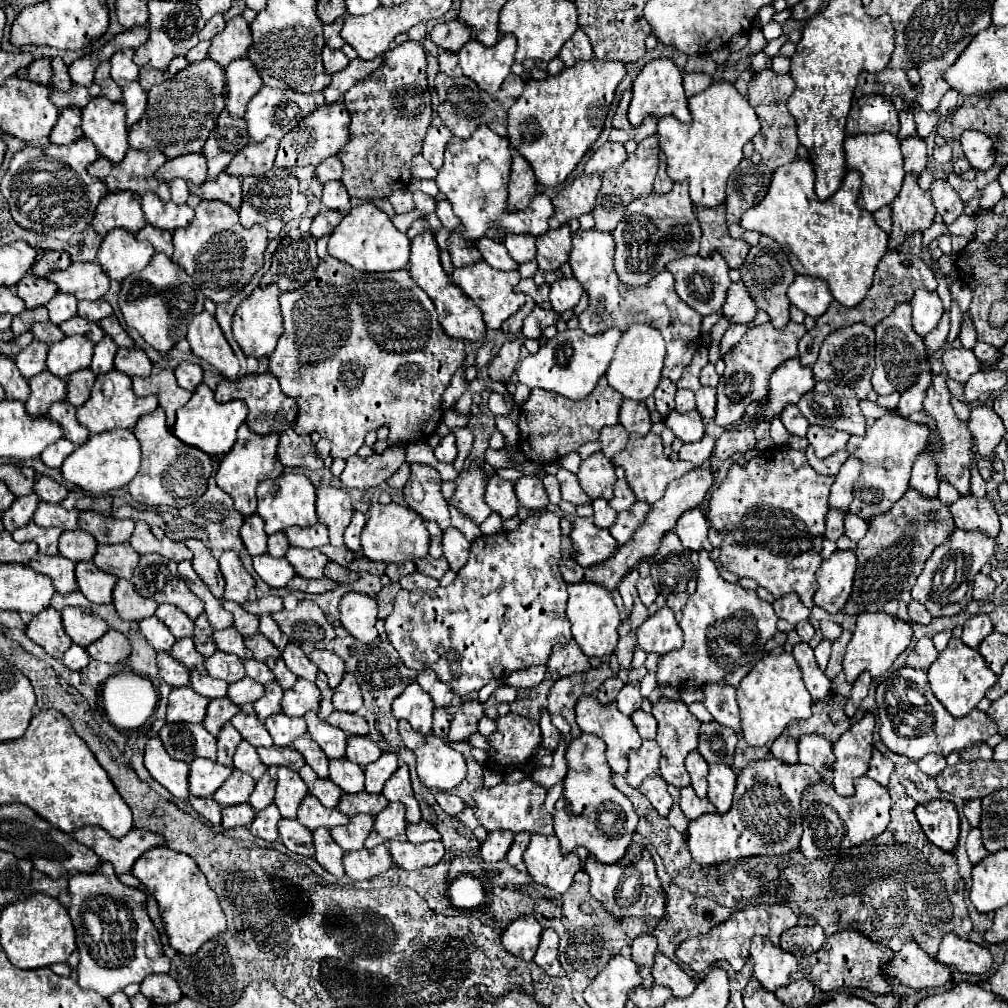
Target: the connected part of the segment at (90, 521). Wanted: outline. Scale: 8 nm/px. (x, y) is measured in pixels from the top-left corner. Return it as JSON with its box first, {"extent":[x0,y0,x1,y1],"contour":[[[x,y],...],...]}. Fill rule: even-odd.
{"extent":[79,511,135,545],"contour":[[[79,511],[79,529],[91,533],[101,545],[127,543],[133,535],[133,527],[135,521],[131,519],[115,519],[95,511]]]}

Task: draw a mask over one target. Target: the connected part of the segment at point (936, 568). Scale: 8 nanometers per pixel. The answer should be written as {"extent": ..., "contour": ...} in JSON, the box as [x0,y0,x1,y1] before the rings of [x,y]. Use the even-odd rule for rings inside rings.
{"extent":[911,529,995,617],"contour":[[[955,529],[945,545],[939,545],[933,551],[933,557],[925,563],[925,573],[917,579],[917,585],[911,589],[911,595],[915,601],[923,603],[933,617],[951,617],[961,613],[967,603],[971,601],[971,589],[973,589],[973,577],[979,573],[979,569],[989,563],[989,559],[995,553],[995,537],[989,537],[985,533],[969,533]]]}

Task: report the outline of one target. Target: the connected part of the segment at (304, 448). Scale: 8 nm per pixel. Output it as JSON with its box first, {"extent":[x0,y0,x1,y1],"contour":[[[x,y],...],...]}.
{"extent":[277,427,323,469],"contour":[[[293,427],[279,435],[277,459],[285,467],[303,467],[303,469],[323,469],[323,461],[315,455],[315,443],[311,437],[297,437]]]}

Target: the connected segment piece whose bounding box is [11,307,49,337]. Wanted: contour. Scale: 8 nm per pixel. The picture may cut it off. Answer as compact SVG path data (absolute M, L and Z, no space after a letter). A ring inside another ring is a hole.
M37 307L37 309L25 309L21 315L17 315L13 319L13 325L11 325L11 331L15 333L15 337L19 337L21 333L29 331L33 327L33 323L37 321L47 321L49 315L47 315L47 309L45 307Z

